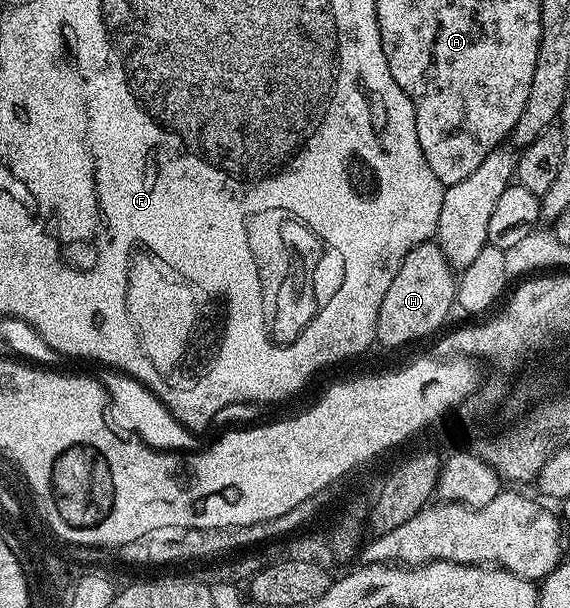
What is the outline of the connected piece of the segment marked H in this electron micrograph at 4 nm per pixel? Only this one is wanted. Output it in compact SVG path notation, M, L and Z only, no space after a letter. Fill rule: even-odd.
M433 240L420 243L408 251L404 263L400 263L400 271L396 271L396 279L392 279L392 284L384 294L384 303L380 303L380 315L376 319L377 344L394 349L397 345L406 345L409 341L418 341L421 337L432 336L445 323L450 308L453 310L455 305L456 273L450 267L450 260Z

